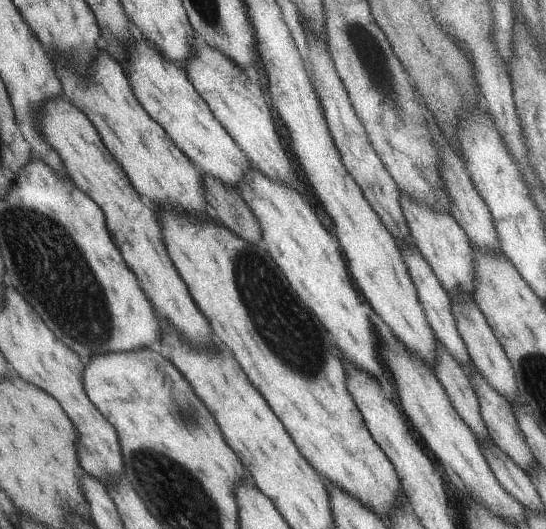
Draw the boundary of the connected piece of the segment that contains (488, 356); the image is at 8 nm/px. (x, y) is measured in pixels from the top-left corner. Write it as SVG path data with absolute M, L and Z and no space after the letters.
M462 294L459 298L451 299L452 313L456 322L456 327L460 332L460 337L464 340L466 351L469 353L471 363L476 371L494 388L500 395L503 395L510 403L516 402L522 404L522 398L519 397L517 390L517 381L514 370L504 353L503 347L496 339L492 328L488 325L487 319L475 304L472 298L467 298Z

